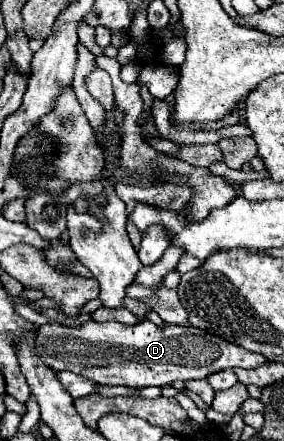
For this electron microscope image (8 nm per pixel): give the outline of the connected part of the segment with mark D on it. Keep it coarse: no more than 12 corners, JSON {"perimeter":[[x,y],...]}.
{"perimeter":[[192,325],[38,329],[54,371],[150,387],[268,359]]}

